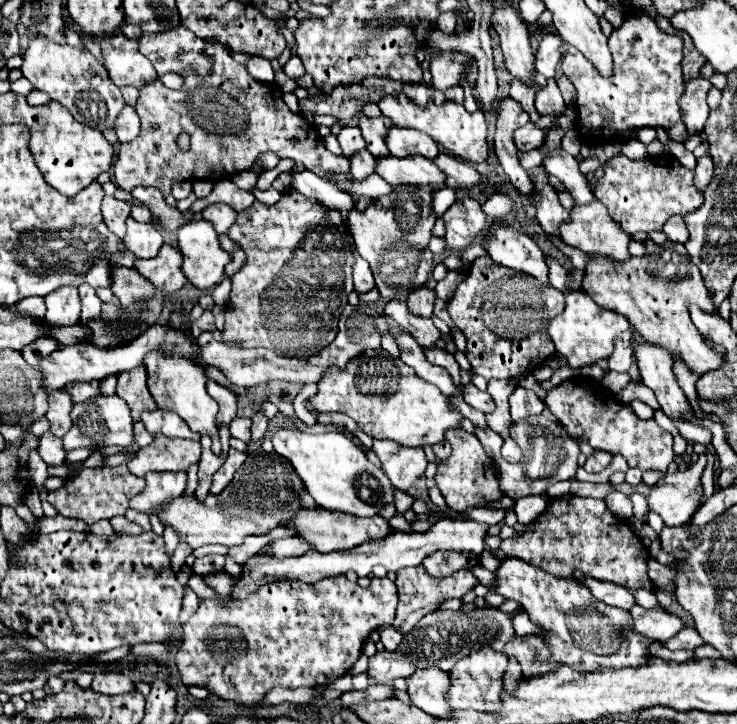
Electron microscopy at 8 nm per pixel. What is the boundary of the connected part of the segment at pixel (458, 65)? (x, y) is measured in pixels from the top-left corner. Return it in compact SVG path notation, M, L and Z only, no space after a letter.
M441 52L437 58L431 60L431 88L445 92L451 86L459 84L461 72L465 72L465 66L469 68L471 56L469 54L453 54L453 52Z

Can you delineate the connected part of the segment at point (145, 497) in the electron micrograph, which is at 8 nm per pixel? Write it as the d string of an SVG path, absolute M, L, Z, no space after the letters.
M151 472L145 476L145 480L147 480L145 490L133 496L129 500L129 506L139 512L151 514L153 510L165 508L171 500L183 494L187 472Z

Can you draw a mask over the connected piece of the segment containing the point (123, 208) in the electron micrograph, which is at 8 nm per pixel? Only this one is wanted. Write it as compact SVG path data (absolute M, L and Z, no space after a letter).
M105 196L101 210L103 210L103 220L105 220L107 228L113 234L117 234L119 238L123 238L125 236L125 228L127 228L125 220L131 214L131 206L127 202L121 202L121 200L113 198L113 196Z

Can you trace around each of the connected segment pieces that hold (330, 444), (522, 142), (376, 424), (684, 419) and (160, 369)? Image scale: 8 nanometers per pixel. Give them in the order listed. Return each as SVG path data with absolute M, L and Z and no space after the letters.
M289 428L277 430L271 440L275 452L293 464L295 472L307 486L307 492L321 508L369 518L377 516L383 504L395 504L395 488L391 480L387 480L387 474L369 462L363 450L359 450L347 436L337 432L307 434L297 428Z
M527 124L515 132L515 142L521 152L529 152L533 148L539 148L545 142L545 132L541 128L535 128L535 124Z
M385 350L363 352L343 370L331 368L317 386L317 394L309 398L317 412L343 412L371 438L389 438L401 446L425 448L445 442L445 432L459 430L463 422L463 414L453 408L451 396L443 396L433 384L419 380L401 358L393 358Z
M637 338L635 340L635 346L633 346L633 352L635 352L635 358L637 358L637 364L639 364L639 372L641 372L641 380L645 386L649 386L655 396L657 396L657 402L661 406L661 410L673 420L675 428L679 430L679 434L685 438L685 440L693 440L693 442L699 442L699 444L705 444L705 446L711 446L711 432L705 428L705 426L699 426L695 424L695 412L689 404L689 400L685 398L683 390L677 386L677 380L673 376L673 360L671 360L671 354L665 350L665 348L659 348L655 344L649 344L647 340L643 338Z
M149 352L145 356L145 370L149 374L149 386L151 386L151 394L157 402L157 406L161 410L179 414L193 432L197 432L201 436L209 436L213 442L213 452L219 456L221 444L219 444L219 434L217 434L217 424L215 424L217 404L205 390L207 376L201 370L201 366L195 364L193 360L187 360L187 358L181 358L175 354Z

